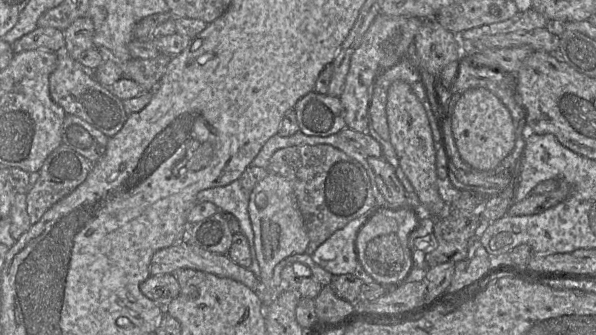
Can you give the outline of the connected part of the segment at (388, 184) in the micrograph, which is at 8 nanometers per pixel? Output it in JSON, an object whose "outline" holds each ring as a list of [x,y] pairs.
{"outline":[[[366,157],[375,175],[377,187],[391,208],[406,206],[406,192],[397,179],[394,169],[384,158]]]}

